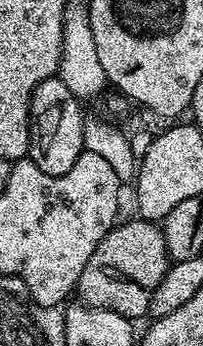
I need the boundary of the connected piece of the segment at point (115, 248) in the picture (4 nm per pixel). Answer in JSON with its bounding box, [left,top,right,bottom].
[76,218,169,322]

